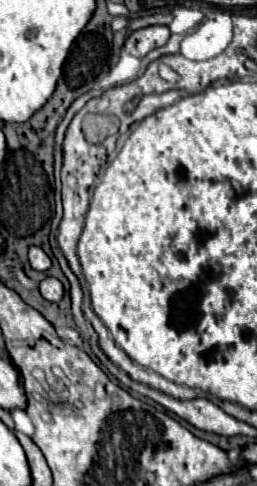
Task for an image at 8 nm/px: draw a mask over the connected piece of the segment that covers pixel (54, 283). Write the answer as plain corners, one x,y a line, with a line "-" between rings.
46,277
40,283
40,293
42,293
44,299
58,303
64,297
64,285
58,279
54,279
54,277

